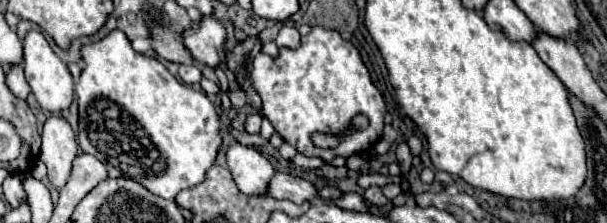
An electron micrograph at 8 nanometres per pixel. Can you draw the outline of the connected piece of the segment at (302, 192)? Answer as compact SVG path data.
M276 173L274 179L270 179L268 195L274 199L288 199L294 203L312 201L316 193L316 187L310 181L304 181L300 177L292 177L286 173Z

